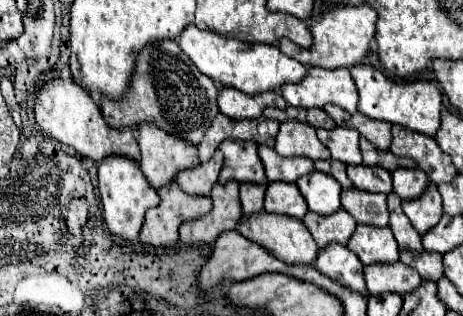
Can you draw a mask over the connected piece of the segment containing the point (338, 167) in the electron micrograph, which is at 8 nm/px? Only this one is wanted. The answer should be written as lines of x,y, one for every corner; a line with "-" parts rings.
330,160
330,164
332,164
332,168
330,168
330,174
342,184
342,188
352,188
352,182
348,180
348,176
346,176
346,164
344,162
340,162
340,160

